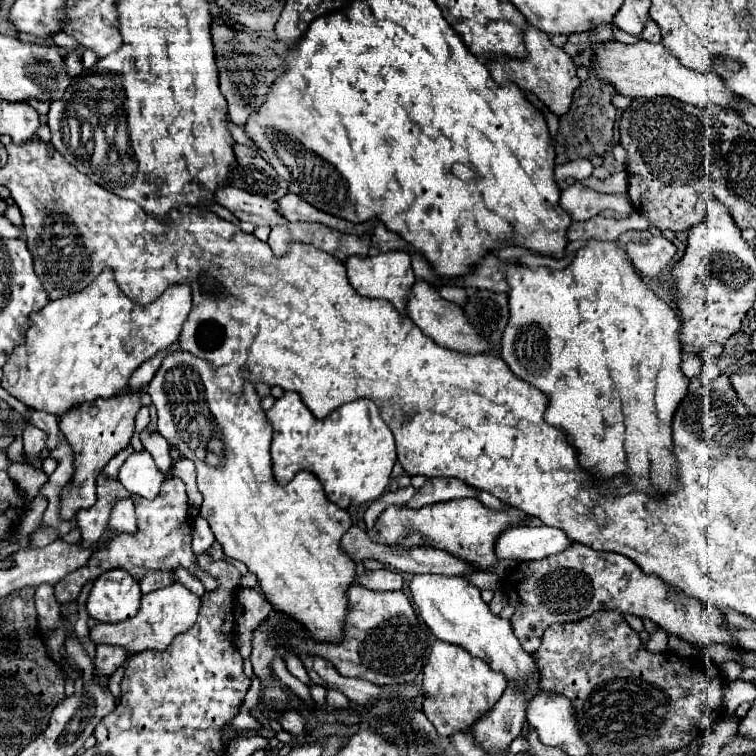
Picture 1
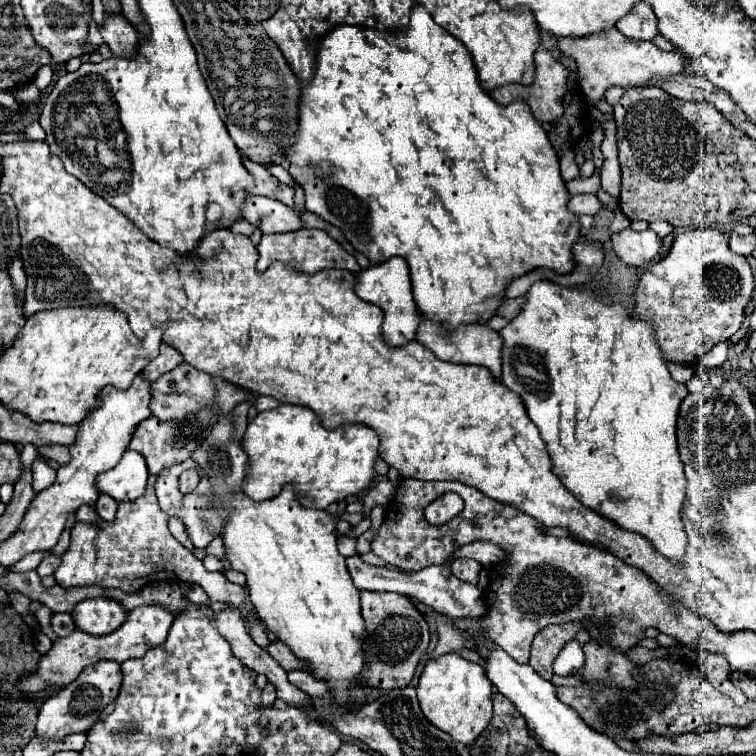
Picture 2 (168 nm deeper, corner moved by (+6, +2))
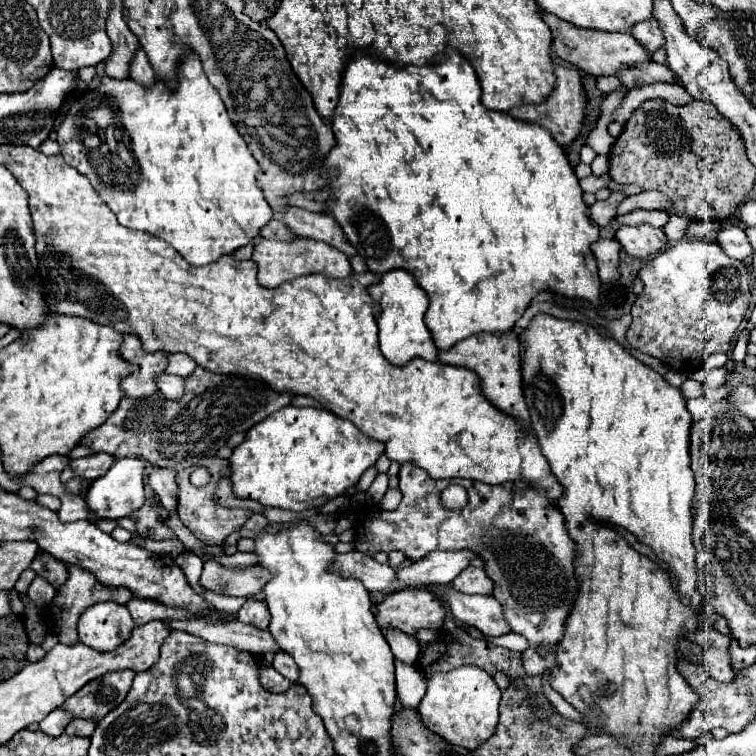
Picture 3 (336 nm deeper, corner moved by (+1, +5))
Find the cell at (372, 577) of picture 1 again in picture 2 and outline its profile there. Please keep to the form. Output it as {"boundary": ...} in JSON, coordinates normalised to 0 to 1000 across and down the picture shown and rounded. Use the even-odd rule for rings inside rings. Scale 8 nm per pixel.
{"boundary":[[[472,734],[459,737],[459,753],[467,763],[467,771],[472,779],[485,779],[485,782],[520,782],[520,784],[530,784],[538,790],[552,790],[557,798],[581,806],[581,811],[591,811],[594,816],[636,816],[644,808],[642,792],[639,792],[639,782],[634,782],[631,774],[623,774],[618,769],[604,766],[594,747],[583,747],[583,750],[562,750],[552,758],[536,758],[528,753],[517,753],[517,750],[493,750],[480,745]]]}

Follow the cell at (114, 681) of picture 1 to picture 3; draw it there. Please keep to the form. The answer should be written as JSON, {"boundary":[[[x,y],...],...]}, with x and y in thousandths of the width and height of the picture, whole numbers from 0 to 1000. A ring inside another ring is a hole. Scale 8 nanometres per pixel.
{"boundary":[[[98,951],[90,958],[86,968],[93,974],[119,975],[128,960],[127,955],[112,951]]]}

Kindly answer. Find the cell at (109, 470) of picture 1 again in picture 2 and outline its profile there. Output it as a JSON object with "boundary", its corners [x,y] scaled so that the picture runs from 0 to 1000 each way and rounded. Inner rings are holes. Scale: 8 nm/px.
{"boundary":[[[132,653],[126,665],[128,680],[139,689],[147,692],[152,687],[156,665],[140,653]]]}

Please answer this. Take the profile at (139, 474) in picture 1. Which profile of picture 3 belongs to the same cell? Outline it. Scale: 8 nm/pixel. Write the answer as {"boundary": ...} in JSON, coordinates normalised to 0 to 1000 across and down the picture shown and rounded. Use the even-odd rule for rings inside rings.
{"boundary":[[[159,606],[151,611],[151,616],[130,635],[124,635],[114,651],[114,669],[119,683],[116,690],[127,693],[127,688],[156,688],[167,685],[169,680],[180,677],[190,667],[190,638],[188,624],[193,619],[193,611],[185,606]]]}

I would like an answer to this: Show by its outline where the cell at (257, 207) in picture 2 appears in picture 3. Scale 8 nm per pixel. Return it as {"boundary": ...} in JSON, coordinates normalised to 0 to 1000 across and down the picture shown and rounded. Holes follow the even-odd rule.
{"boundary":[[[381,275],[373,280],[373,291],[394,312],[434,320],[437,325],[455,333],[458,339],[471,336],[471,328],[460,320],[460,315],[450,304],[447,294],[439,288],[439,283],[415,283],[415,280],[399,278],[399,275]]]}

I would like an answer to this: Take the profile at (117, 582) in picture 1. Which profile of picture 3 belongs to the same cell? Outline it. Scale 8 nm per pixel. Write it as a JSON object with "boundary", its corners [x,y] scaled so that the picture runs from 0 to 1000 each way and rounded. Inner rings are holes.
{"boundary":[[[138,796],[119,802],[103,823],[106,849],[122,854],[130,862],[148,862],[172,844],[177,820],[167,802],[153,796]]]}

